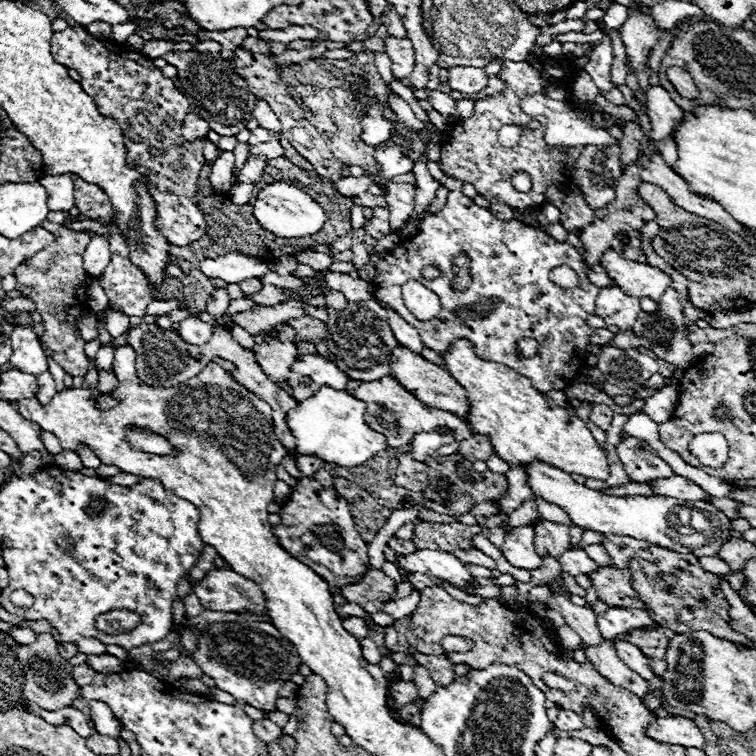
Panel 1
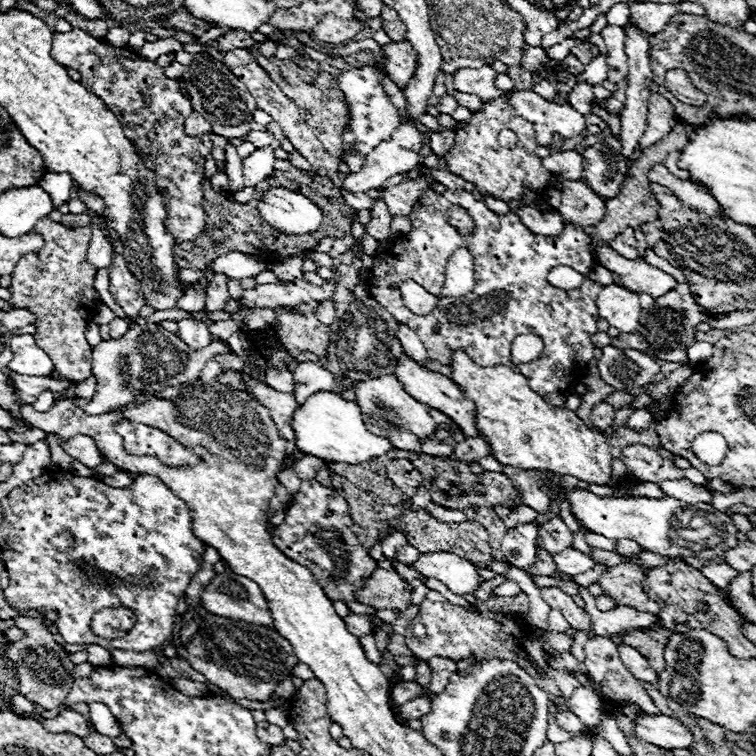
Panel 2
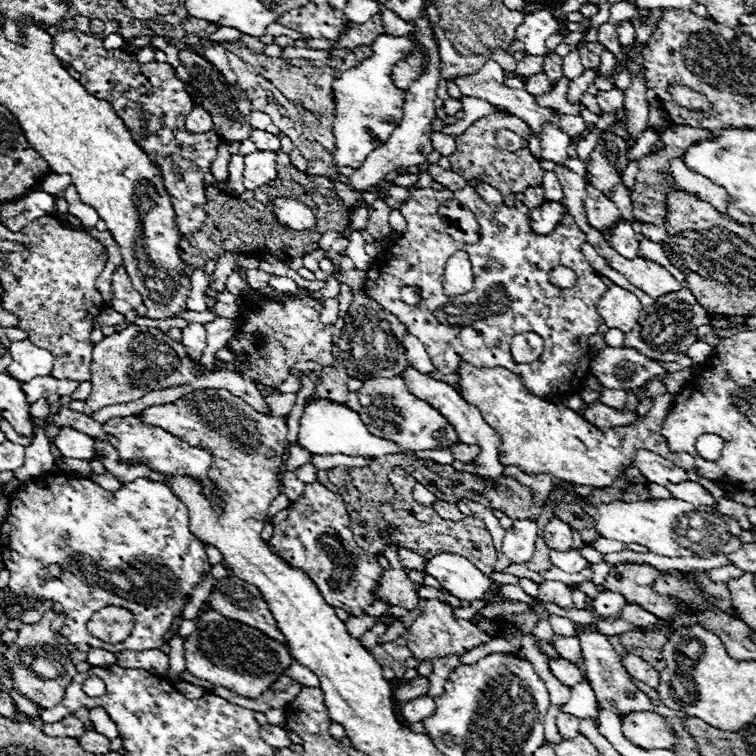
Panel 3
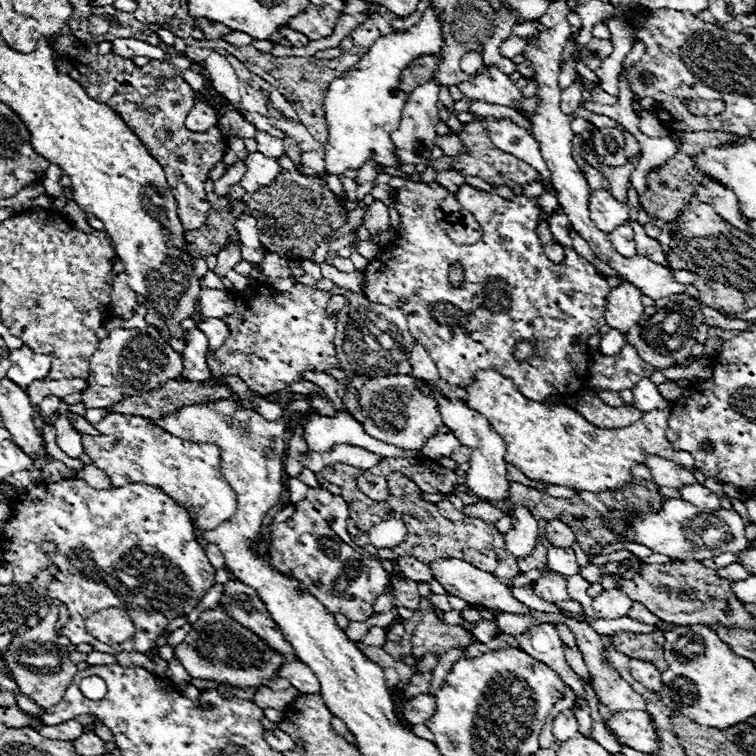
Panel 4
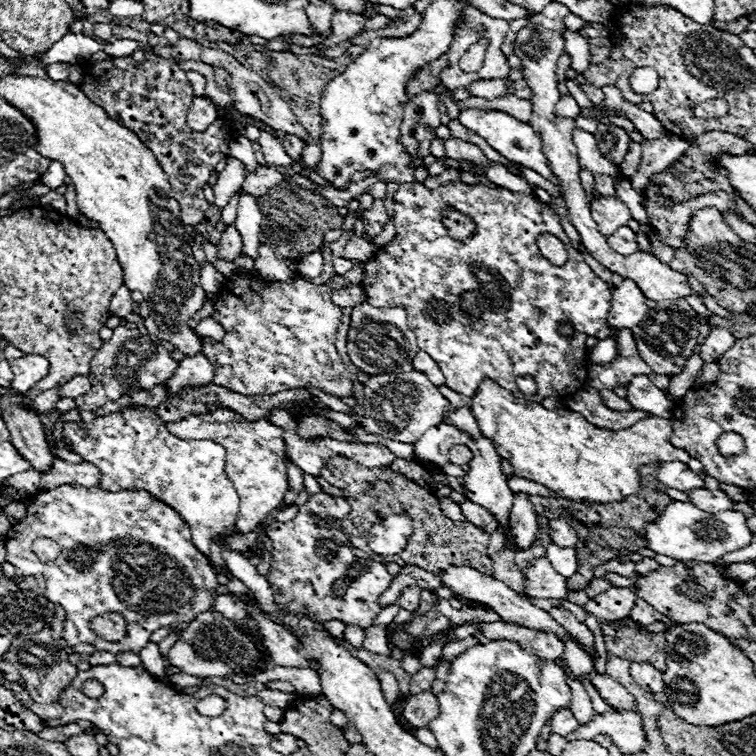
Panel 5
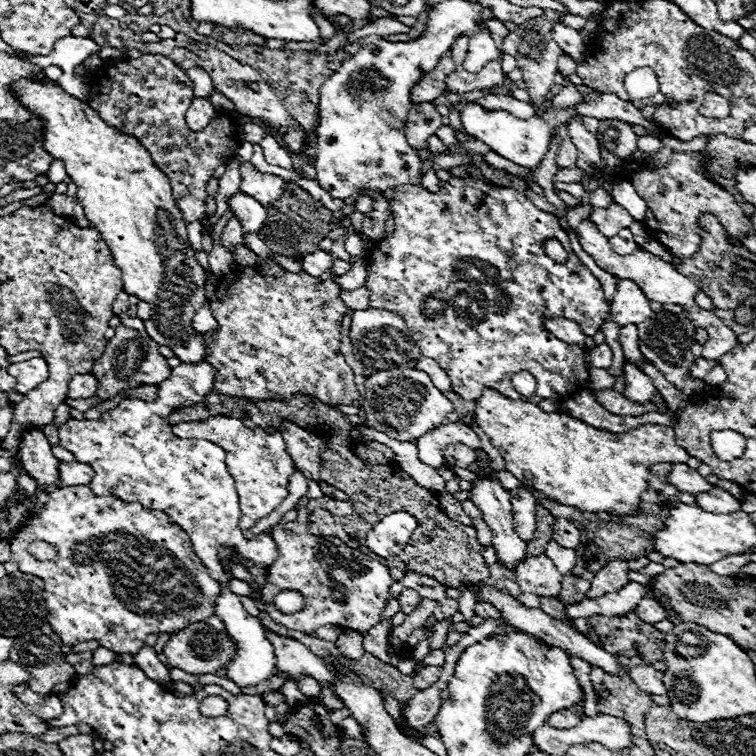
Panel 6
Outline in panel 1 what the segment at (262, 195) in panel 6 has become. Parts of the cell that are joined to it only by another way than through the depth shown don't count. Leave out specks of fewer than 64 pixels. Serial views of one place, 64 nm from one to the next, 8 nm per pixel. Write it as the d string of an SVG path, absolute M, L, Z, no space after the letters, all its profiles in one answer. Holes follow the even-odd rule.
M248 156L244 168L238 174L238 180L246 182L246 184L256 184L264 174L266 164L268 164L268 158L264 158L264 156Z

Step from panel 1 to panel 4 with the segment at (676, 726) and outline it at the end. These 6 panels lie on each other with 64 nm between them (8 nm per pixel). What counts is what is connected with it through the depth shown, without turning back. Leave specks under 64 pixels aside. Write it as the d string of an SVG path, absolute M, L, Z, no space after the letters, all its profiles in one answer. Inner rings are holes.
M616 712L604 722L604 726L620 744L638 752L652 752L658 746L652 720L646 712Z

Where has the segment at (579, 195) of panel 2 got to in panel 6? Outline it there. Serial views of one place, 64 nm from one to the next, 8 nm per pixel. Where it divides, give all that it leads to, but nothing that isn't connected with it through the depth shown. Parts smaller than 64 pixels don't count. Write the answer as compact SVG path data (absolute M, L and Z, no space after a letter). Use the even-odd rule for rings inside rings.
M612 204L610 208L594 208L592 210L592 214L590 214L590 218L592 218L592 222L598 226L598 230L600 230L600 234L604 234L604 236L616 236L618 234L618 230L622 230L622 228L630 228L632 226L632 222L636 222L630 214L628 214L628 210L624 210L622 206L618 206L618 204Z

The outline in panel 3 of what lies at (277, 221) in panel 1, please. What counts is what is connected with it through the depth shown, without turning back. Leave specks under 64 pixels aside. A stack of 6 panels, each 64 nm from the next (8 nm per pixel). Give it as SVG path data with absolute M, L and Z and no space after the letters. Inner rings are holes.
M278 198L274 208L276 208L278 220L284 222L292 230L306 230L314 226L314 214L310 212L310 208L306 208L300 202Z

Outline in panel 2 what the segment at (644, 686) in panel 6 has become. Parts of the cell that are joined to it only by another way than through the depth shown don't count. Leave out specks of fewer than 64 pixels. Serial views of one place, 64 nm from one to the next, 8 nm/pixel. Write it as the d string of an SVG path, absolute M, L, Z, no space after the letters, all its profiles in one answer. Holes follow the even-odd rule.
M622 644L622 646L618 646L618 652L620 652L620 658L624 660L624 666L626 666L638 680L644 680L644 682L650 682L650 684L658 682L658 674L650 668L648 660L646 660L638 650Z

